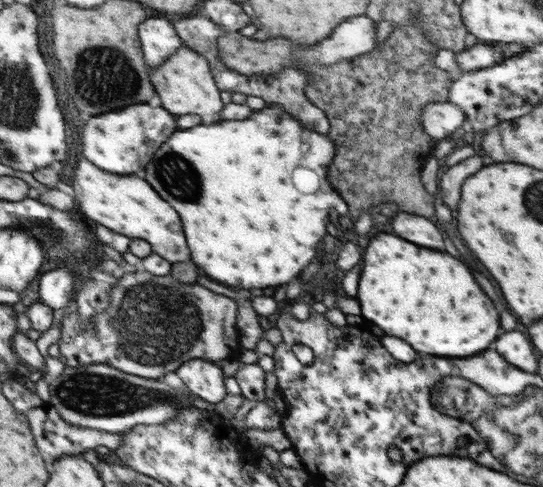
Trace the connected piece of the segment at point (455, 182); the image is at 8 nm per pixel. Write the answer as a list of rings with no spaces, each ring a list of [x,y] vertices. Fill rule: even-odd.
[[[471,155],[471,157],[463,159],[463,161],[459,161],[457,165],[453,165],[453,167],[449,166],[449,169],[441,175],[438,186],[439,197],[441,197],[441,201],[443,201],[449,209],[455,209],[455,207],[457,207],[463,179],[467,179],[469,175],[473,175],[473,173],[479,171],[481,167],[483,167],[481,157],[479,157],[479,155]]]

